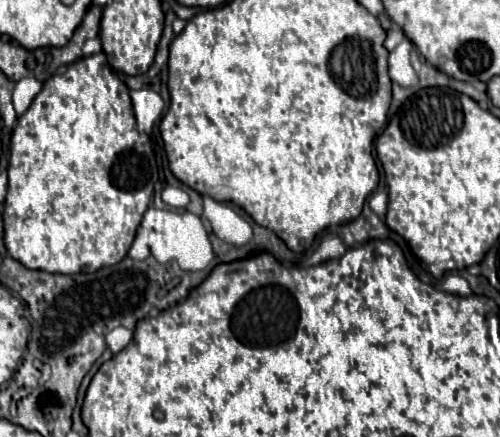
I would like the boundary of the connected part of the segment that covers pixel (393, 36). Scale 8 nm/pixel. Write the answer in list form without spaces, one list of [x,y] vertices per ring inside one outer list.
[[[392,27],[392,29],[388,29],[388,31],[386,31],[386,41],[384,41],[384,45],[386,45],[386,49],[388,49],[388,51],[392,51],[392,49],[402,41],[402,39],[404,39],[402,29]]]

